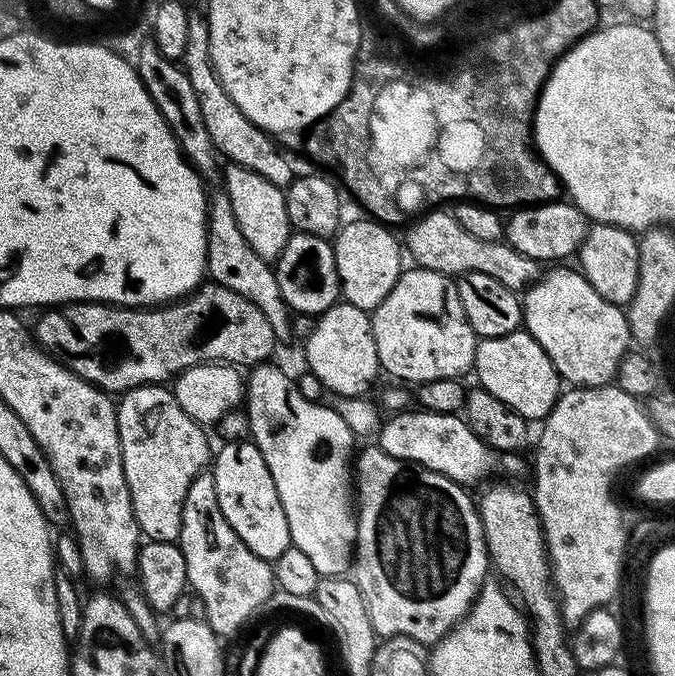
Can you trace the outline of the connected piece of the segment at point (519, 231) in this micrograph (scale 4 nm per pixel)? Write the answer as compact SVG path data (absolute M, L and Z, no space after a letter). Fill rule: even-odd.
M549 202L547 204L534 204L520 206L515 209L512 217L503 221L503 239L518 254L526 254L526 258L537 262L554 260L550 262L564 262L575 257L588 233L590 221L575 204L571 202Z

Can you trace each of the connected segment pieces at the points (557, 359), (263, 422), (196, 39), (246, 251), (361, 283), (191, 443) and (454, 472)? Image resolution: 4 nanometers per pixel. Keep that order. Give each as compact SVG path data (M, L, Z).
M560 264L551 268L554 268L550 271L548 269L540 276L537 277L536 280L533 281L532 284L525 289L525 292L522 296L521 308L523 313L523 327L525 331L528 331L531 336L538 342L540 346L546 351L548 357L550 357L552 363L555 366L555 370L559 373L561 379L570 386L573 387L600 387L606 383L609 383L616 375L616 371L618 371L618 367L620 365L621 359L626 354L627 350L630 346L630 330L628 326L628 318L627 313L616 304L612 304L610 302L606 302L604 298L596 290L594 290L594 286L590 285L585 278L585 276L578 271L577 269L570 270L567 265Z
M265 362L257 364L251 369L252 373L246 376L246 408L248 404L248 428L252 431L250 436L251 443L258 446L258 450L262 454L262 458L266 458L266 466L270 470L270 478L274 478L274 486L278 490L278 498L282 502L282 510L286 510L286 522L290 526L290 538L293 545L298 550L302 550L302 554L306 554L306 558L310 558L310 562L314 562L314 570L318 570L321 577L326 576L342 576L345 575L353 567L354 549L356 546L356 514L354 511L354 447L352 441L354 435L350 428L346 426L342 418L335 412L333 407L329 407L324 402L315 404L311 395L303 396L299 393L300 384L286 373L279 372L276 368L271 368L271 363Z
M190 15L190 38L186 38L186 50L182 57L182 67L189 76L191 88L198 98L199 109L202 112L203 125L210 134L210 140L221 157L224 156L230 163L236 164L237 169L254 170L254 174L262 174L266 182L274 186L287 189L294 179L292 164L284 157L284 152L275 144L268 132L255 125L246 114L238 108L234 99L226 92L212 64L210 52L210 34L208 21L203 15Z
M225 187L211 189L208 203L207 273L215 284L234 290L247 301L254 303L266 316L277 343L292 342L292 312L278 289L275 269L271 263L254 253L254 248L246 242L241 228L234 218L233 204Z
M372 218L364 219L368 220L352 220L349 224L347 221L336 233L334 247L343 299L359 308L371 310L380 305L382 298L394 290L394 282L398 282L402 271L402 244L397 237L396 240L392 237L390 229L380 225L383 223Z
M143 384L137 388L129 388L127 392L119 397L116 404L116 421L118 422L118 438L120 439L120 449L122 450L122 470L126 474L126 486L130 490L130 502L134 506L134 518L138 522L141 533L148 540L157 540L158 542L177 543L180 539L180 527L182 526L182 506L186 502L186 490L190 486L190 482L194 482L194 478L200 472L205 471L210 464L210 452L208 456L208 436L201 425L195 424L190 418L190 414L186 414L186 410L182 410L182 406L178 406L175 396L167 387L159 384Z
M405 410L389 415L379 425L378 447L386 454L399 460L406 460L410 464L419 464L422 468L429 468L431 472L442 474L461 486L476 484L479 480L494 475L495 472L516 476L523 470L524 464L517 453L498 453L490 446L486 446L470 431L463 415L412 411Z

